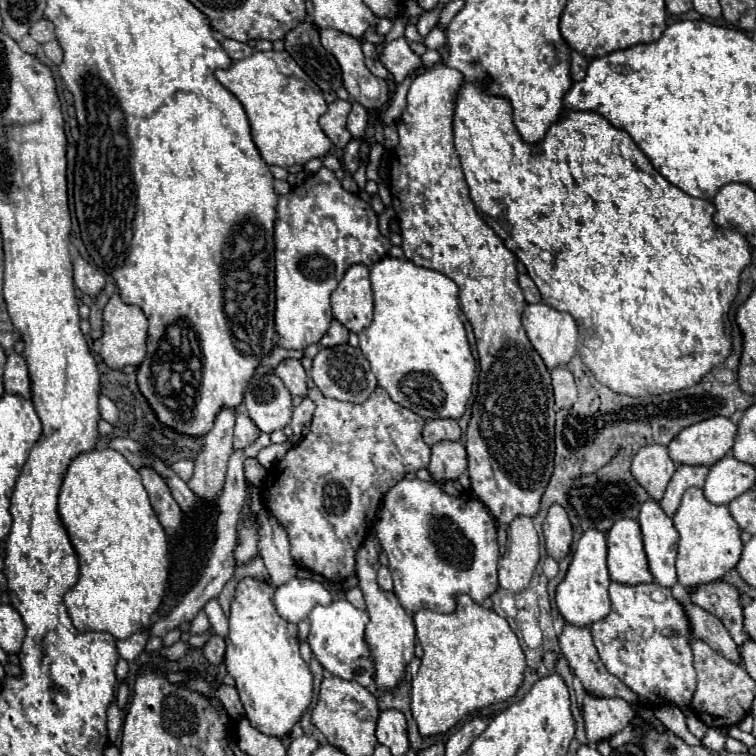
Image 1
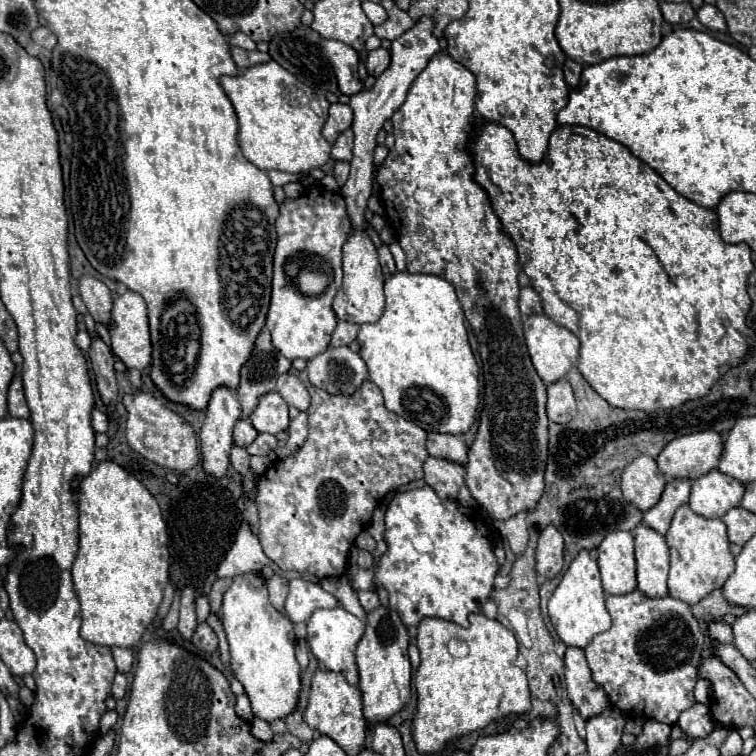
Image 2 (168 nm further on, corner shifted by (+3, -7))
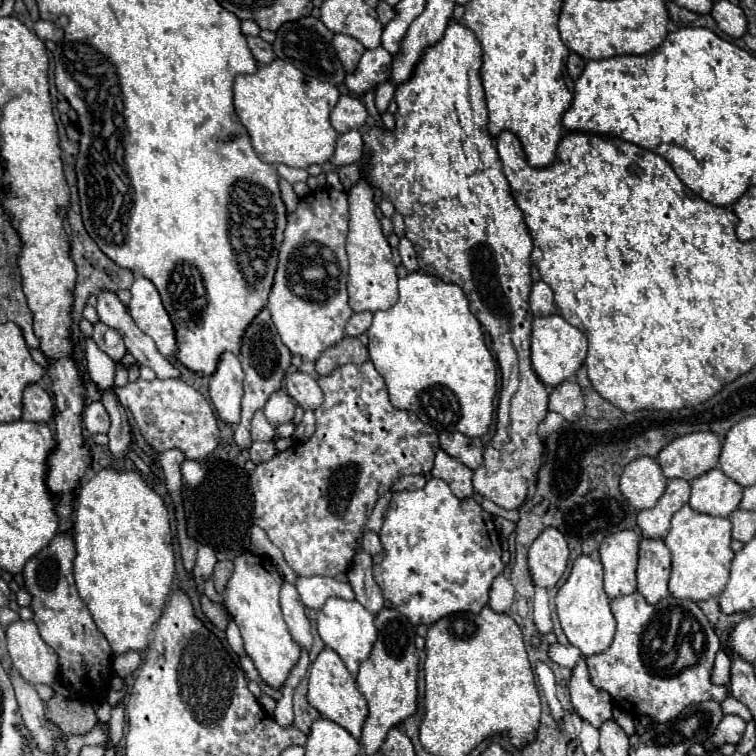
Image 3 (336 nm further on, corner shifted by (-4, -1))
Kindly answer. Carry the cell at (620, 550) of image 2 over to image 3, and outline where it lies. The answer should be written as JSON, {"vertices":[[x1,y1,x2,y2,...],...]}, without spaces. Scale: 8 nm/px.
{"vertices":[[632,529,616,531,602,541,600,559,604,565,604,591,610,599,636,591,638,543,640,535]]}

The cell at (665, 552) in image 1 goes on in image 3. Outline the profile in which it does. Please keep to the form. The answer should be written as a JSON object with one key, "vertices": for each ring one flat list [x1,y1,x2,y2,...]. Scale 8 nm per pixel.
{"vertices":[[642,537,640,541,640,561,638,561,638,591,648,603,656,603,670,595,670,549,662,539]]}

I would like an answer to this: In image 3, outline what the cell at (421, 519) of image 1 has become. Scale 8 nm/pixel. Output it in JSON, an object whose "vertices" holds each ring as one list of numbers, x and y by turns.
{"vertices":[[434,477,428,479,424,489,398,491,392,495,380,531,380,541,384,545,386,557,382,563,374,565,374,579,380,585,384,597,392,601,392,607,406,615,414,625,432,625,440,617,458,611,480,613,480,609,488,603,494,577,498,577,506,567,492,515,486,513,472,497,454,497,450,487]]}

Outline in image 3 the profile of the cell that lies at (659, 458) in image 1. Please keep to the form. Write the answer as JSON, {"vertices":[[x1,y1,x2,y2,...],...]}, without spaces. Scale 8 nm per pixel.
{"vertices":[[638,457,624,467,620,489,636,509,652,509,664,495,668,479,654,457]]}

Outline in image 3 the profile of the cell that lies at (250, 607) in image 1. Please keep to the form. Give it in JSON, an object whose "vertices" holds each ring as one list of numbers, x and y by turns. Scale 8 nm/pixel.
{"vertices":[[244,553,234,559,234,573,224,591,224,603,228,613,236,621,244,639,244,651,254,661,262,681,272,689,282,689,292,667,300,659,300,645,292,639,278,603,278,591,282,577,278,569,266,561,268,557]]}

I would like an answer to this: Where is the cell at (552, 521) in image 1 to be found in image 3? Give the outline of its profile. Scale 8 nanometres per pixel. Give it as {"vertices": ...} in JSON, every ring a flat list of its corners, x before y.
{"vertices":[[548,527,530,545,528,567,534,585,554,587,568,565,568,543,556,527]]}

